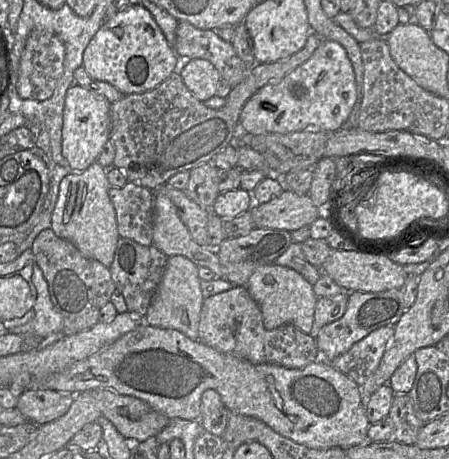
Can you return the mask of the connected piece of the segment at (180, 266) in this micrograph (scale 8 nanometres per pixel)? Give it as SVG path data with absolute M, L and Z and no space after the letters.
M182 255L168 257L162 279L148 307L144 322L153 327L178 330L192 340L199 339L199 320L204 297L198 266Z

